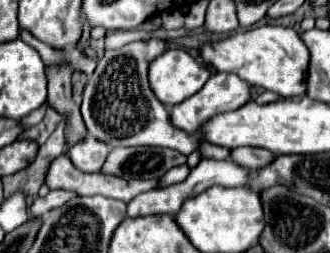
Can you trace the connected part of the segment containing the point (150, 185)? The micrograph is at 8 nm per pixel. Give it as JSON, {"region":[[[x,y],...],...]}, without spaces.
{"region":[[[66,155],[56,157],[48,165],[46,177],[44,177],[44,185],[48,189],[64,189],[76,195],[104,195],[104,197],[122,199],[126,203],[144,191],[156,189],[158,181],[160,179],[130,181],[130,179],[120,179],[120,177],[104,175],[104,173],[82,173],[74,169],[72,161]]]}

